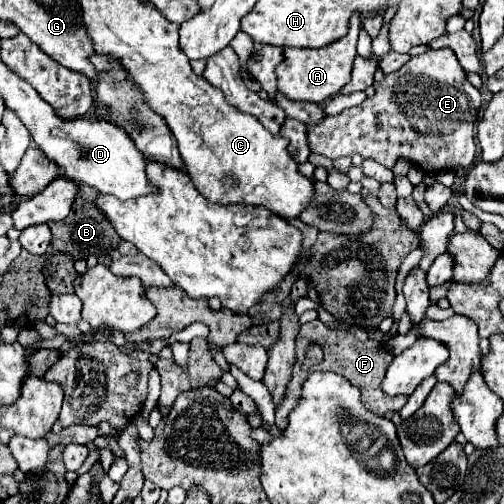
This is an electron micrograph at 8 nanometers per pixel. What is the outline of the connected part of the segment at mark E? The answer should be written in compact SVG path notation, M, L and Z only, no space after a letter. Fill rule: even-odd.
M431 49L423 55L411 57L411 61L403 65L399 71L389 73L383 81L375 83L375 95L365 99L359 107L351 107L335 117L325 117L317 125L307 125L309 145L313 153L325 155L329 159L361 155L363 159L373 159L389 169L397 163L397 159L403 157L427 175L437 175L441 171L453 171L457 167L469 167L473 163L473 131L479 109L481 93L467 81L465 71L459 65L455 53L451 49Z

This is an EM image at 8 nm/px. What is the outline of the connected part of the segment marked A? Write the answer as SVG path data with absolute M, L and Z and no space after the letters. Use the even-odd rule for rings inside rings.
M353 15L349 23L349 33L339 39L337 43L331 43L329 47L321 49L285 49L285 63L277 67L277 81L279 81L279 93L285 95L291 101L311 101L323 105L331 97L339 93L339 89L349 83L351 79L351 69L353 69L353 59L357 55L357 35L361 29L361 19L359 15Z

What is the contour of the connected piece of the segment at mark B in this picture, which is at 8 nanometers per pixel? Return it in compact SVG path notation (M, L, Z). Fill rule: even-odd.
M83 185L79 191L79 197L73 203L73 211L63 221L49 223L49 227L53 231L53 243L51 243L47 255L65 253L77 261L77 259L87 259L89 255L109 255L111 249L117 249L121 237L117 235L117 231L105 217L105 213L101 213L99 207L95 205L97 195L99 195L97 191Z

